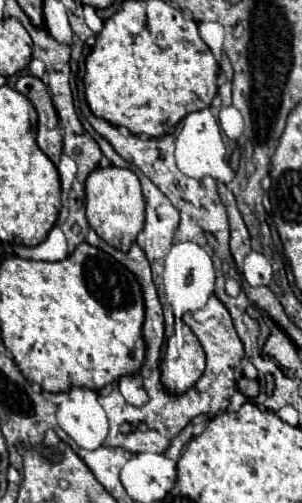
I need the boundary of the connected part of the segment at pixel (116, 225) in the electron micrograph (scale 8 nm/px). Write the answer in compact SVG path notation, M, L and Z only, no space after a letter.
M97 167L85 181L84 206L86 218L95 233L109 245L127 251L145 223L145 201L137 175L123 167Z

